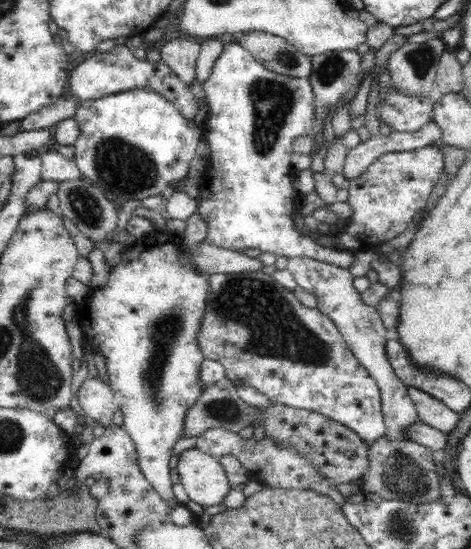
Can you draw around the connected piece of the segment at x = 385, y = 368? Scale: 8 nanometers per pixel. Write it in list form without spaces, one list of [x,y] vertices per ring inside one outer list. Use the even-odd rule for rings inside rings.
[[[304,257],[290,259],[290,261],[286,261],[286,265],[288,265],[288,273],[296,279],[296,283],[300,287],[318,295],[318,299],[320,299],[318,311],[328,315],[336,323],[338,331],[344,335],[354,357],[360,361],[362,367],[366,367],[370,377],[376,379],[376,383],[380,387],[380,395],[382,395],[382,415],[386,421],[386,441],[400,441],[400,443],[410,441],[406,437],[406,429],[410,429],[410,425],[420,421],[418,409],[416,409],[412,397],[408,395],[406,383],[402,383],[396,377],[390,361],[386,359],[384,343],[388,341],[388,331],[384,327],[384,321],[374,307],[368,307],[366,303],[362,303],[360,293],[352,287],[354,277],[350,275],[350,271],[336,269],[332,265],[324,265],[324,263],[318,263],[314,259],[304,259]]]

